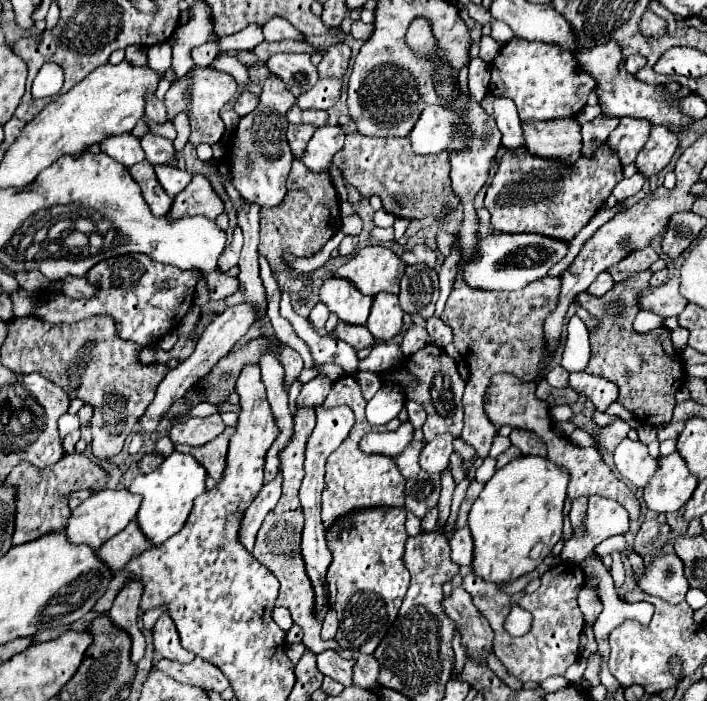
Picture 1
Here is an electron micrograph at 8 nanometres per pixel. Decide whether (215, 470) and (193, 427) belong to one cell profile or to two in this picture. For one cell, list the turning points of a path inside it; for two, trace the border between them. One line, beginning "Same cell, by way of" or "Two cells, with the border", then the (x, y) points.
Two cells, with the border (175, 445), (188, 445), (193, 447), (204, 446), (204, 444), (211, 442), (219, 433), (222, 433), (224, 431), (224, 428), (227, 428)

